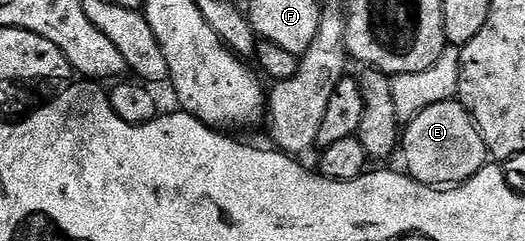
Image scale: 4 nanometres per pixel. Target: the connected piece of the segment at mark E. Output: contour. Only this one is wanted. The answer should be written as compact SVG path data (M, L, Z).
M459 101L435 103L413 117L402 131L402 155L403 151L407 174L429 185L464 183L481 171L490 159L480 130Z

